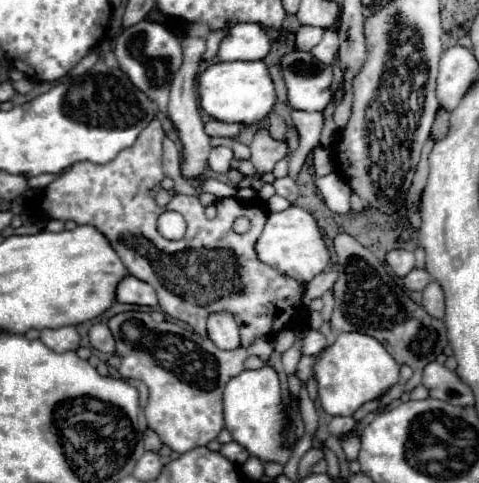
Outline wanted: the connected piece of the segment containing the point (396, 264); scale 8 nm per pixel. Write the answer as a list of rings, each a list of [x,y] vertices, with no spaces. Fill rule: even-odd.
[[[393,249],[387,253],[387,263],[395,275],[405,277],[415,267],[415,255],[407,249]]]

